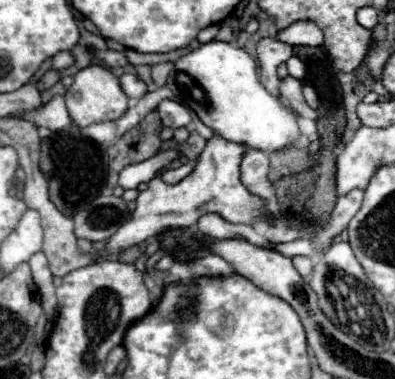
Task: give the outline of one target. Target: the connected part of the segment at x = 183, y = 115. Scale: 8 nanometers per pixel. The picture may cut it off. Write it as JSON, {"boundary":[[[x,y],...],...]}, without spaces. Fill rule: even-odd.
{"boundary":[[[162,101],[158,105],[158,113],[160,113],[160,119],[162,119],[162,125],[164,127],[170,127],[170,129],[180,129],[180,127],[186,127],[192,117],[190,117],[190,111],[188,107],[184,107],[182,103],[178,101]]]}

